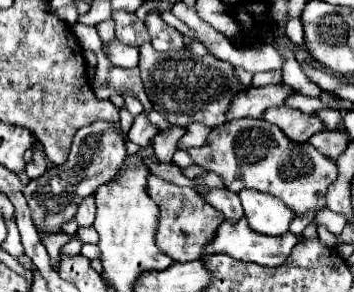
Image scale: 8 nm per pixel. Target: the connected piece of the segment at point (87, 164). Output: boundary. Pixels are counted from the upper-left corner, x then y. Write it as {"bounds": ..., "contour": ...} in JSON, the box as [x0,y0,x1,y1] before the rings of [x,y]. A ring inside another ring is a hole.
{"bounds":[23,121,127,233],"contour":[[[97,121],[89,127],[83,127],[73,139],[67,163],[63,163],[61,167],[53,165],[49,171],[45,171],[43,177],[33,179],[23,187],[23,195],[31,209],[33,223],[41,233],[59,233],[61,225],[75,217],[79,203],[85,197],[93,195],[101,183],[107,183],[115,177],[115,173],[123,165],[123,159],[127,157],[119,133],[119,129],[105,121]]]}

